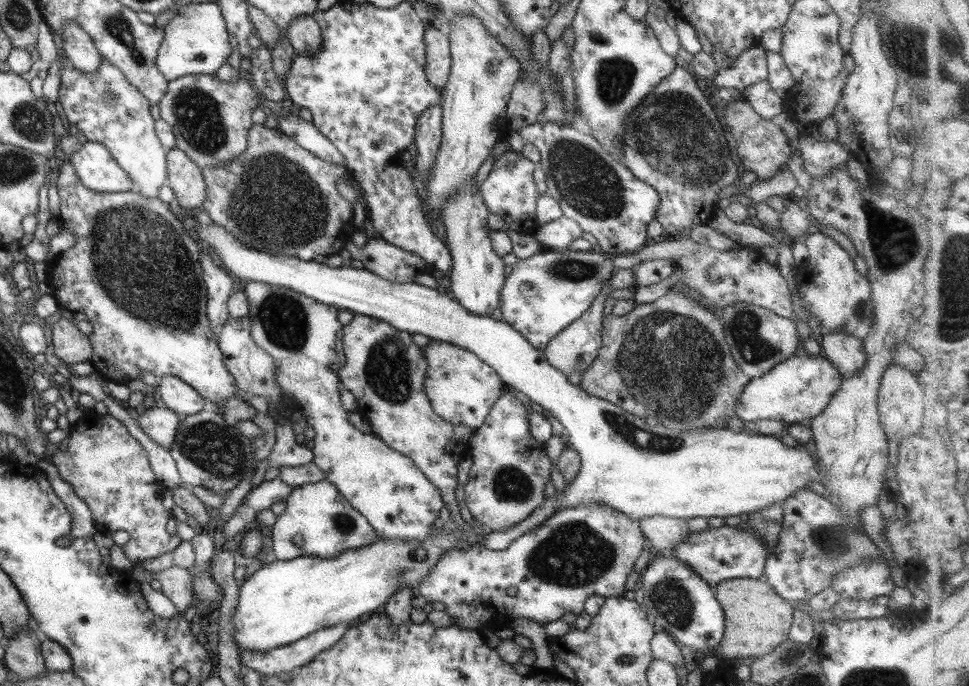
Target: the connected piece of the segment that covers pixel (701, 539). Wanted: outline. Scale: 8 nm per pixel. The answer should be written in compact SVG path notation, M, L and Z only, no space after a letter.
M724 525L689 533L684 542L680 542L674 550L666 555L686 561L696 573L712 588L724 580L735 578L763 579L766 559L770 552L762 537L758 537L750 527L731 527Z

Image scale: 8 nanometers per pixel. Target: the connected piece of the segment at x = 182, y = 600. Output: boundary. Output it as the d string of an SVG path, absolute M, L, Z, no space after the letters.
M172 566L154 574L154 580L162 583L162 593L182 616L190 616L194 606L193 576L189 570Z

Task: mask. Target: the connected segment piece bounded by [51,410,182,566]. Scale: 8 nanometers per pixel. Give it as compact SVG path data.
M88 410L84 411L82 417L70 425L68 438L68 449L55 452L51 461L54 466L58 467L62 479L70 483L76 495L88 504L98 530L108 535L112 535L118 530L126 530L130 534L129 541L121 548L133 566L142 566L142 563L146 560L173 551L182 540L180 536L171 535L166 531L167 522L173 514L166 510L163 505L163 490L165 487L160 480L155 478L154 471L149 463L148 452L128 432L127 425L108 413L98 415L94 410Z

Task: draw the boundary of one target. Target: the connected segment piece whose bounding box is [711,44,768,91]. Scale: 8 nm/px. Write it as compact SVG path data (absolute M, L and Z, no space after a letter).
M762 44L744 50L730 68L718 68L711 79L718 88L737 88L742 91L768 78L767 50Z

